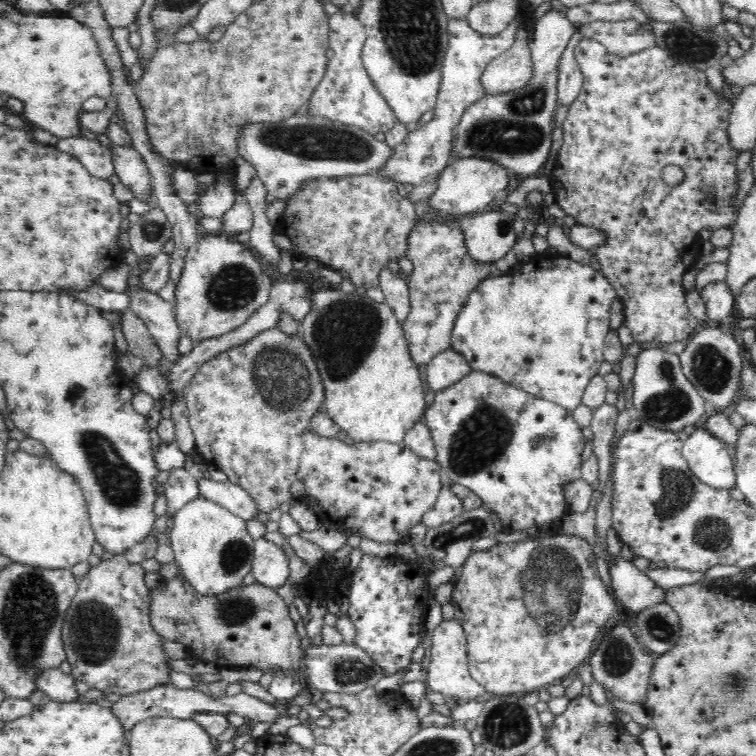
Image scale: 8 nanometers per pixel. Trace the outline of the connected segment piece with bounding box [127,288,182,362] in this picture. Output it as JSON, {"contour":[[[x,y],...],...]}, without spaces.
{"contour":[[[142,288],[128,293],[130,310],[133,310],[149,330],[156,341],[163,358],[176,362],[180,358],[178,340],[182,335],[180,327],[173,316],[173,304],[159,297],[156,292],[148,292]]]}

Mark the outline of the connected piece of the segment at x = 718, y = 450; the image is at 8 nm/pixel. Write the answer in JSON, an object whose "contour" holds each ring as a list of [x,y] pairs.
{"contour":[[[696,429],[681,446],[689,470],[703,483],[717,489],[736,486],[733,450],[706,429]]]}

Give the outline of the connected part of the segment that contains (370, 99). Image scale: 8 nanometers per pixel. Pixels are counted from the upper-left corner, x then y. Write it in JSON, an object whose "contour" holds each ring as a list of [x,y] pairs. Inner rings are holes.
{"contour":[[[338,11],[329,16],[329,29],[328,47],[332,50],[332,56],[330,56],[328,66],[326,66],[327,70],[324,71],[319,85],[313,90],[307,112],[332,122],[341,122],[361,128],[373,135],[377,132],[385,133],[394,126],[396,116],[362,66],[361,54],[365,41],[364,25],[357,20],[354,13]]]}

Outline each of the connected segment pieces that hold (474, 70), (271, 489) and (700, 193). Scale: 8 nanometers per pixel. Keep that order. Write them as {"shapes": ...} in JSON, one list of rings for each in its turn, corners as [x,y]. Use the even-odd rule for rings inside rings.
{"shapes":[[[[528,2],[520,3],[515,19],[500,34],[491,38],[476,37],[466,20],[449,17],[447,22],[449,45],[442,64],[437,101],[433,107],[434,115],[424,126],[410,129],[404,142],[396,146],[392,156],[378,170],[380,175],[392,182],[414,184],[414,186],[425,184],[439,176],[451,162],[456,126],[459,126],[464,111],[486,94],[483,83],[480,82],[484,70],[492,60],[510,50],[515,41],[516,30],[522,20],[525,28],[528,28],[532,33],[533,17],[534,12]]],[[[276,326],[270,330],[265,330],[258,336],[254,336],[254,338],[250,338],[248,342],[244,342],[243,346],[230,348],[230,350],[218,354],[218,356],[211,358],[200,366],[188,386],[186,386],[184,395],[188,408],[189,426],[195,438],[195,451],[200,454],[206,464],[216,467],[228,477],[229,482],[248,491],[252,499],[258,503],[258,512],[269,513],[271,510],[278,508],[280,504],[297,500],[293,485],[296,484],[294,476],[297,472],[298,456],[302,451],[301,442],[298,440],[298,432],[311,427],[312,418],[316,416],[317,411],[323,409],[323,403],[325,402],[324,385],[322,384],[320,373],[317,371],[316,361],[312,356],[311,350],[305,346],[299,335],[294,334],[294,336],[289,337]]],[[[582,37],[577,43],[574,43],[574,59],[576,59],[577,67],[581,73],[581,89],[580,94],[571,102],[568,108],[568,116],[562,124],[562,148],[559,149],[558,164],[552,170],[551,190],[554,190],[556,196],[555,202],[557,206],[566,215],[572,216],[576,224],[588,226],[594,232],[604,232],[606,234],[606,244],[596,248],[592,254],[596,254],[596,260],[602,266],[603,275],[610,281],[613,289],[617,292],[617,296],[623,301],[623,311],[625,319],[623,324],[625,328],[632,334],[634,342],[643,345],[654,345],[662,343],[664,345],[671,342],[678,342],[687,339],[698,319],[690,314],[689,306],[685,299],[682,280],[684,274],[690,266],[701,256],[701,242],[698,242],[698,234],[702,230],[718,230],[719,228],[730,228],[737,219],[737,206],[733,206],[733,196],[738,190],[738,173],[736,173],[736,160],[739,155],[731,143],[731,137],[728,132],[728,120],[731,117],[732,102],[726,100],[724,96],[720,96],[718,91],[714,91],[708,85],[707,76],[703,71],[694,69],[690,66],[670,58],[667,50],[660,48],[658,45],[651,49],[643,50],[637,55],[631,55],[626,58],[618,58],[609,53],[609,50],[596,39]],[[670,164],[676,164],[684,172],[684,179],[675,186],[669,186],[662,179],[662,169]]]]}

